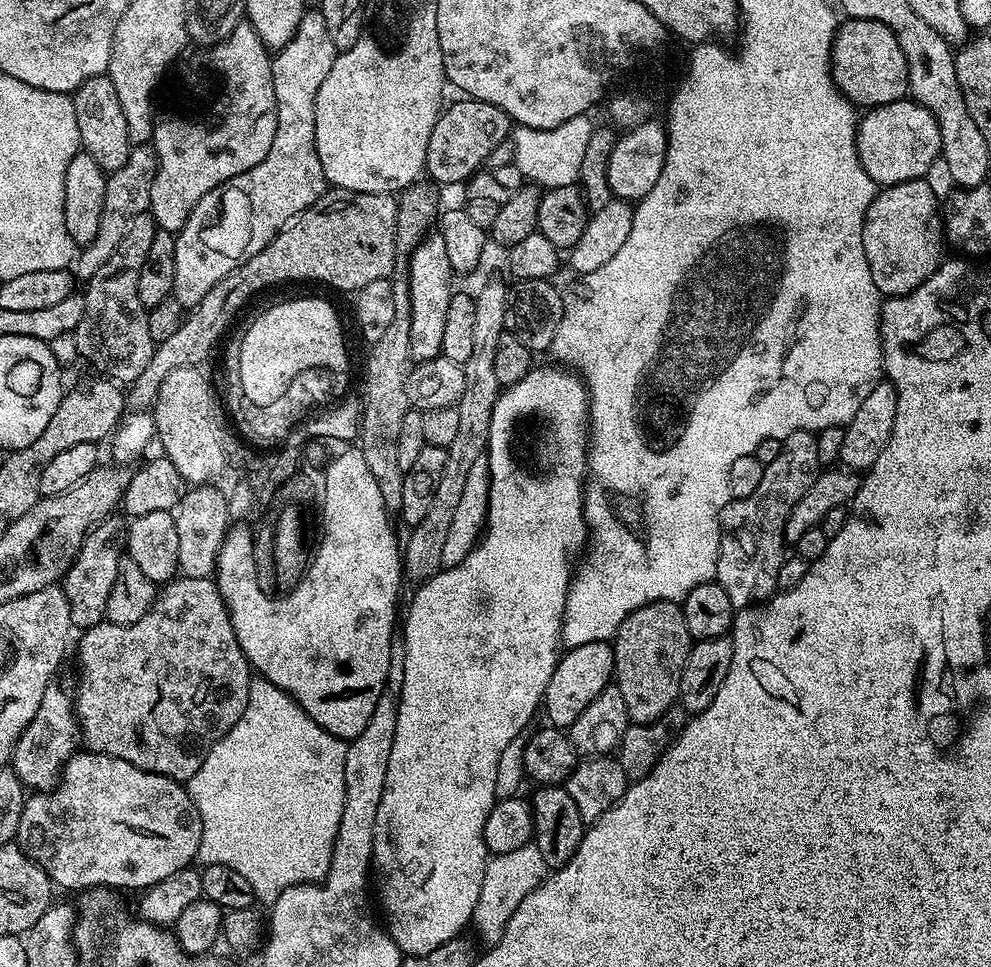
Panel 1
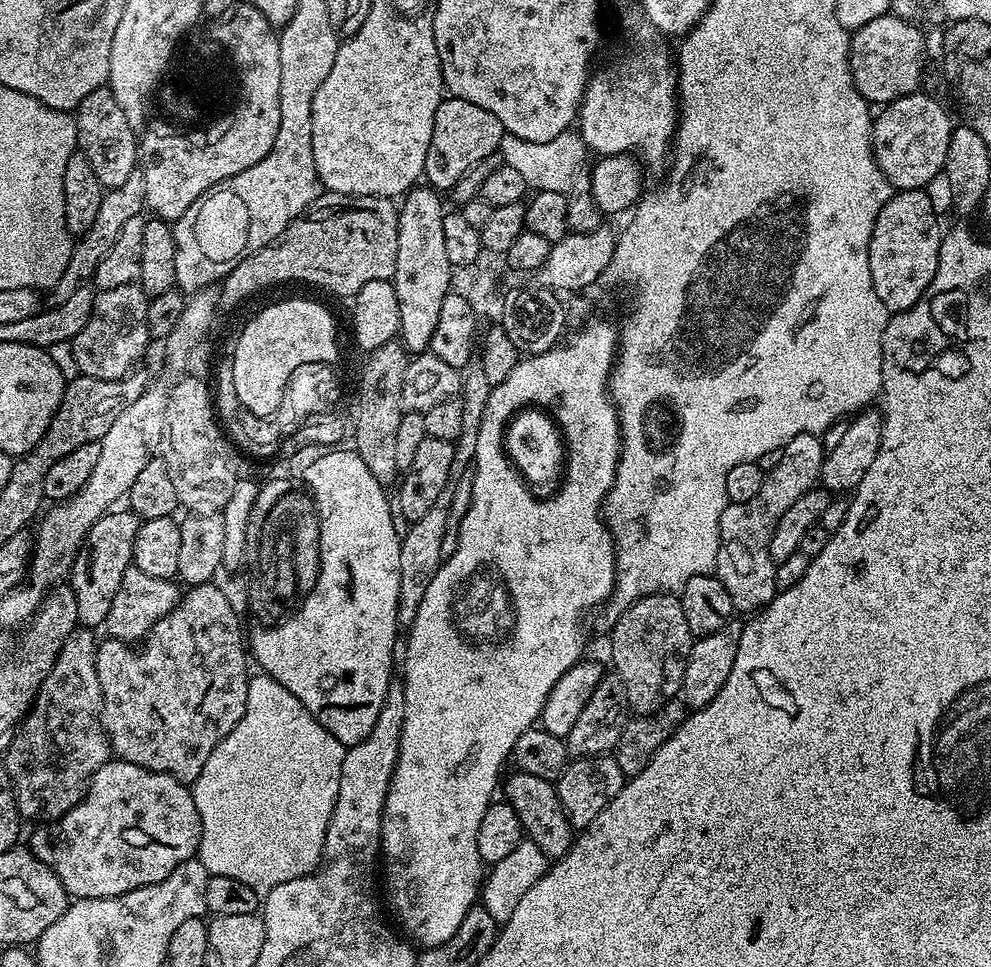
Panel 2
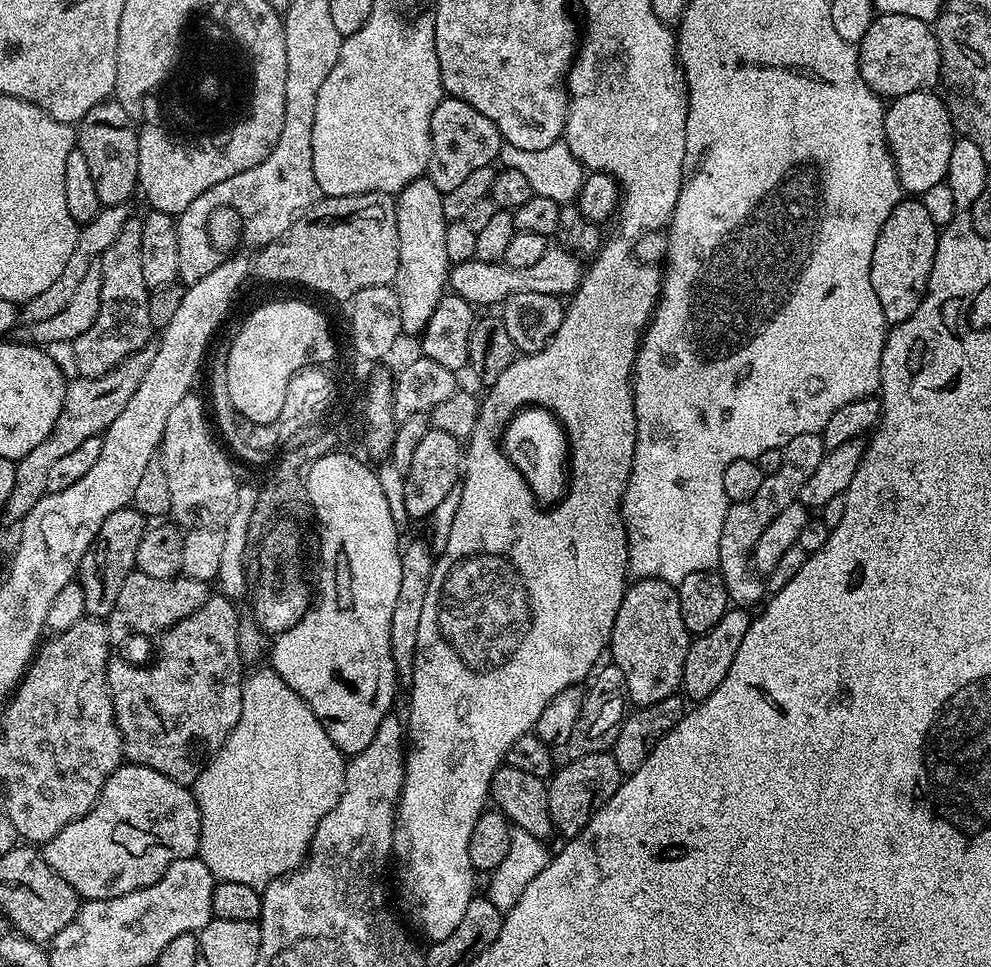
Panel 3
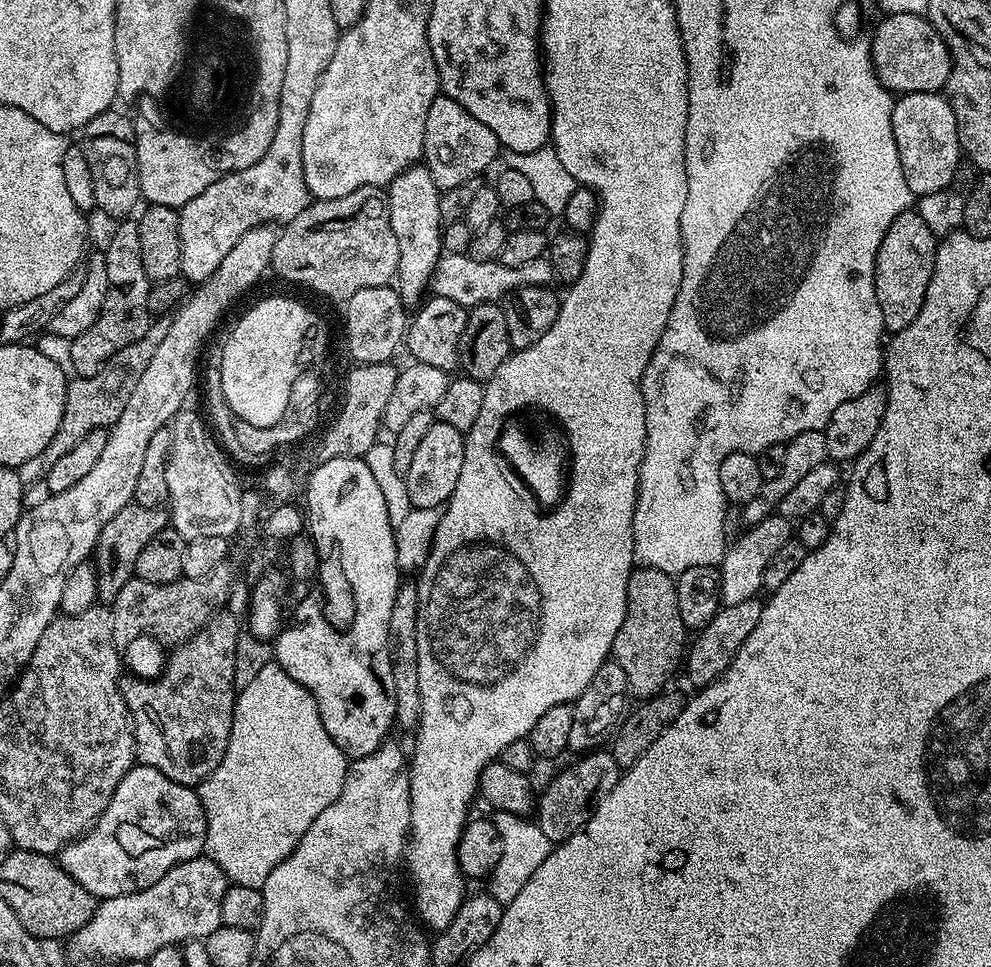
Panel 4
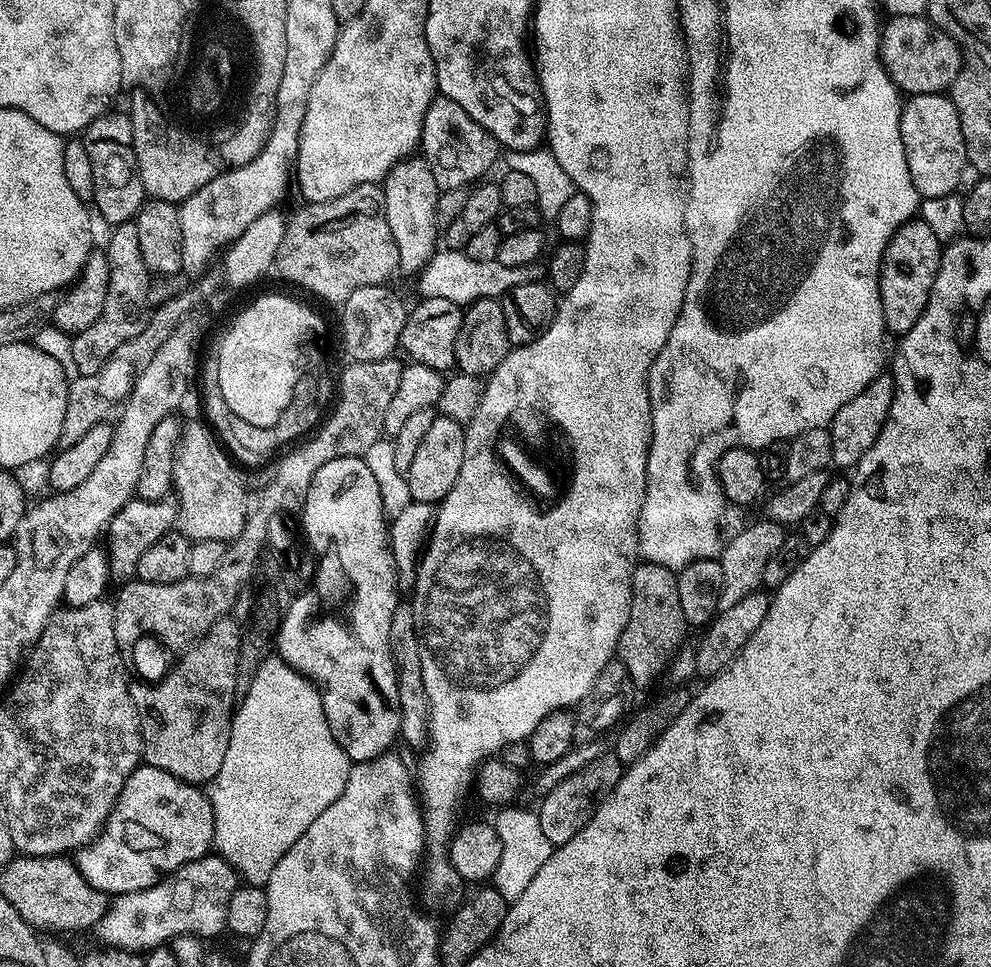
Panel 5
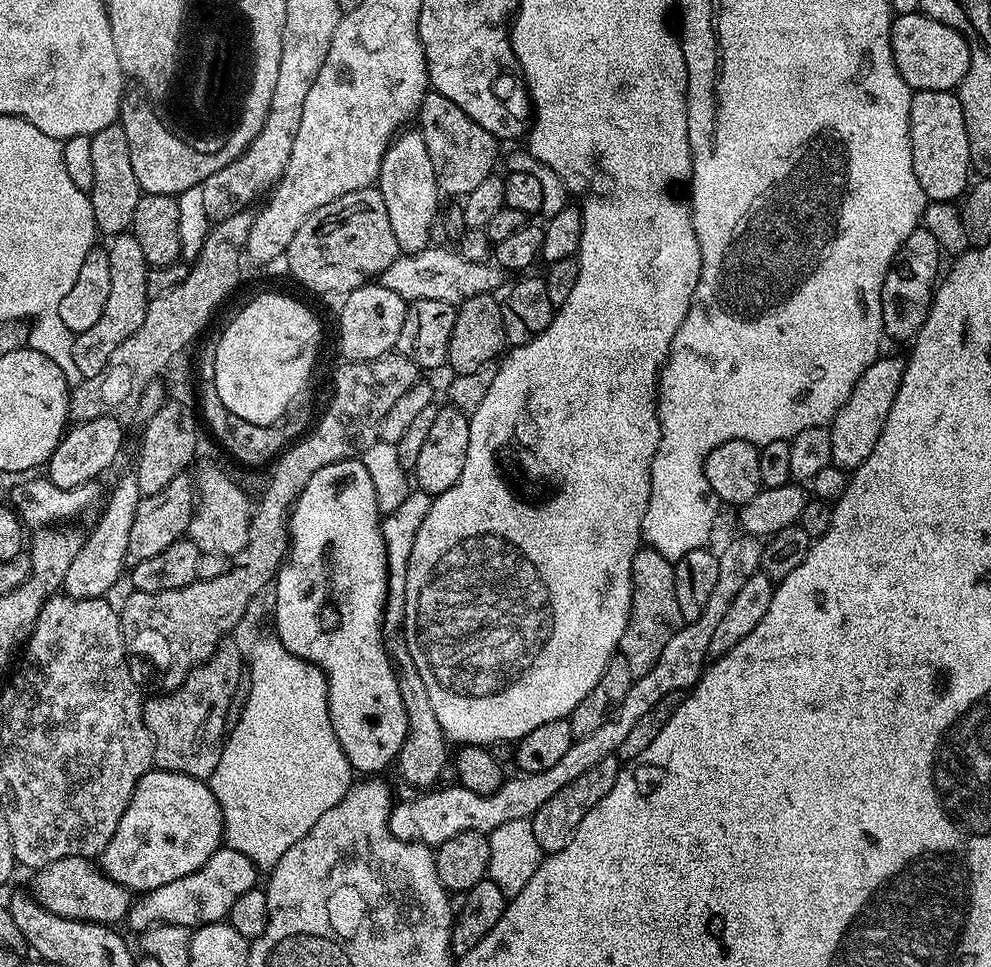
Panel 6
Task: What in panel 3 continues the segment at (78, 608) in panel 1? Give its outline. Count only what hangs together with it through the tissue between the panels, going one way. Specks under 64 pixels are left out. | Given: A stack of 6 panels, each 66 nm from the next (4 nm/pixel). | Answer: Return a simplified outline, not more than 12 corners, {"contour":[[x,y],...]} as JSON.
{"contour":[[114,510],[78,582],[89,617],[106,618],[136,567],[145,516]]}

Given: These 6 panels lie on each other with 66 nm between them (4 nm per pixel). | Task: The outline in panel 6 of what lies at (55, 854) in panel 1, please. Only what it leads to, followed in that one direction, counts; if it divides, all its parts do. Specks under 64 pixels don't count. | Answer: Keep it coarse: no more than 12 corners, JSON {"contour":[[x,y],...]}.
{"contour":[[197,776],[138,782],[98,864],[133,893],[197,872],[224,843]]}

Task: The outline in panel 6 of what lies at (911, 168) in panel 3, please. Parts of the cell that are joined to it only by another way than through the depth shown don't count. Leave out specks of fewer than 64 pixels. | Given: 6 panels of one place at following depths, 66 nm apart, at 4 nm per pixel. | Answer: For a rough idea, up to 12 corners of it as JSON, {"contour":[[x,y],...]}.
{"contour":[[955,91],[910,102],[914,178],[956,202],[972,163]]}

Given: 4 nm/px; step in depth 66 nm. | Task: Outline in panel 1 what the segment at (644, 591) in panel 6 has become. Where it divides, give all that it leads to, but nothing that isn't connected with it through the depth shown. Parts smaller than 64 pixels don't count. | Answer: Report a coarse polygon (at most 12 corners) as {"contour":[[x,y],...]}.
{"contour":[[675,600],[642,606],[614,637],[631,723],[679,701],[693,643]]}

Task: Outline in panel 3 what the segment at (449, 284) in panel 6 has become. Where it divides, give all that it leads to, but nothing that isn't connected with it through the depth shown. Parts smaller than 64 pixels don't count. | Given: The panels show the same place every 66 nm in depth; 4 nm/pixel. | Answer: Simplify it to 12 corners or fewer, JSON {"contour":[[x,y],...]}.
{"contour":[[550,246],[526,270],[475,258],[452,264],[450,288],[474,306],[537,292],[568,298],[581,257]]}

